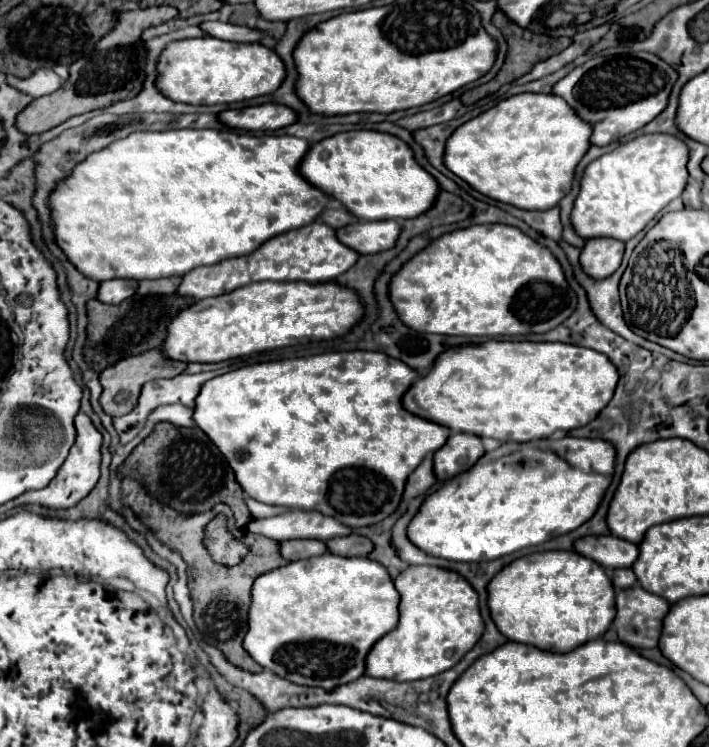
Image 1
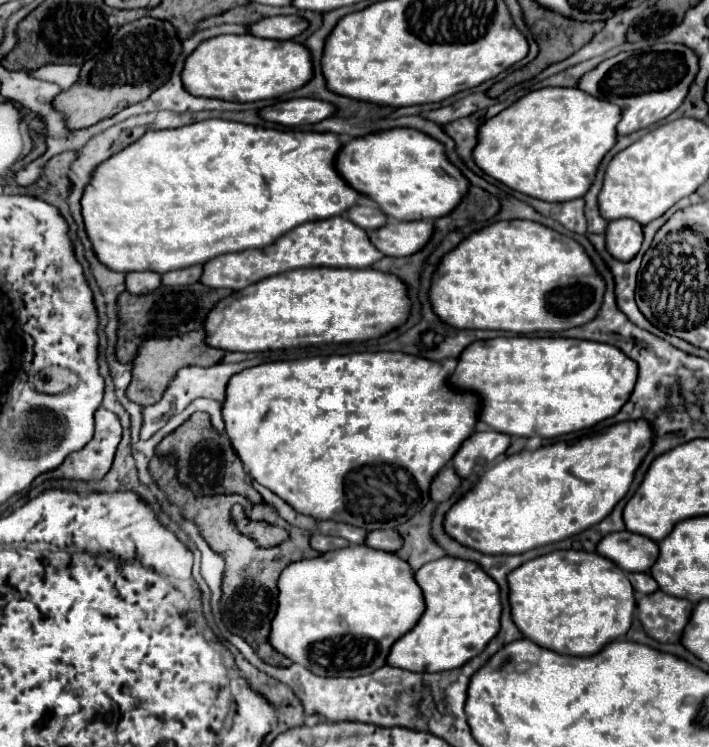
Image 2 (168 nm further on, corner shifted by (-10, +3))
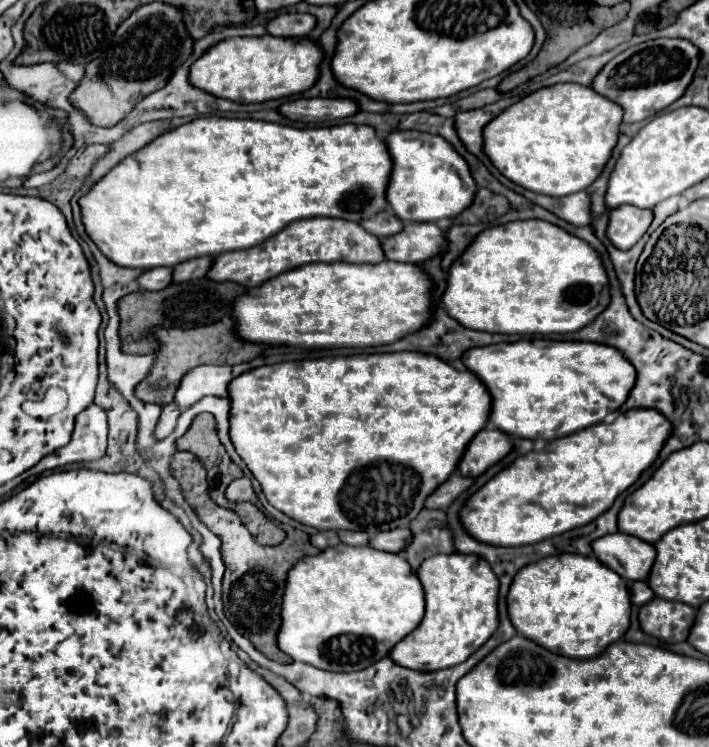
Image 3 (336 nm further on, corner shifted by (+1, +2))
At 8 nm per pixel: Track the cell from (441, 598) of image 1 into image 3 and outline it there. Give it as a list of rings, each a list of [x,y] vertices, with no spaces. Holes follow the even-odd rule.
[[[463,553],[425,559],[417,569],[417,577],[425,589],[425,617],[413,633],[391,649],[389,657],[401,667],[417,671],[437,671],[463,663],[499,625],[499,579],[483,557]]]

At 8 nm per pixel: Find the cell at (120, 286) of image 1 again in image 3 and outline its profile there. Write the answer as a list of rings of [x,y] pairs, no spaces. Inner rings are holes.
[[[161,267],[161,269],[149,269],[141,275],[141,287],[145,291],[161,291],[173,283],[173,269]]]

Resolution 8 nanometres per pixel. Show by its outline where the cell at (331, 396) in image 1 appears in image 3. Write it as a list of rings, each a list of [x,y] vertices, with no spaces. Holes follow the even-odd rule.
[[[397,351],[397,353],[373,353],[349,355],[349,357],[323,357],[307,359],[303,361],[287,361],[277,365],[263,365],[249,373],[243,373],[229,385],[231,405],[233,405],[233,421],[231,421],[231,441],[235,445],[235,451],[239,457],[247,463],[255,479],[261,483],[261,489],[267,497],[267,501],[289,515],[291,519],[311,525],[319,531],[329,529],[351,529],[351,531],[367,531],[367,533],[383,533],[397,527],[409,527],[409,523],[419,515],[419,511],[425,505],[425,499],[443,485],[449,475],[457,469],[463,453],[467,451],[467,445],[471,439],[485,427],[489,413],[491,413],[491,397],[481,379],[473,375],[471,371],[457,371],[443,359],[429,355],[429,353],[417,353],[417,351]]]

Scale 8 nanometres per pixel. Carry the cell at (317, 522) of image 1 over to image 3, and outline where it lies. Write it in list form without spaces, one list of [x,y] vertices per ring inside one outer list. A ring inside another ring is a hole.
[[[339,531],[339,537],[347,545],[369,545],[369,535],[361,531]]]

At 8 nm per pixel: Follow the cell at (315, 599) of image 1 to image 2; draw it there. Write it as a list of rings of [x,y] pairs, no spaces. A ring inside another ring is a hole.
[[[364,544],[324,552],[316,558],[292,562],[278,578],[278,608],[270,624],[270,646],[288,660],[302,664],[316,676],[364,676],[386,664],[390,646],[414,628],[424,612],[414,572],[392,552],[372,550]]]

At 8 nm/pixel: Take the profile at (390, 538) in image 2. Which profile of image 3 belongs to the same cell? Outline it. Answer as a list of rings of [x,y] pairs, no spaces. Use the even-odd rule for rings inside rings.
[[[393,529],[389,533],[379,533],[377,537],[373,537],[371,539],[371,547],[379,549],[379,551],[399,553],[409,545],[411,537],[413,537],[411,529]]]

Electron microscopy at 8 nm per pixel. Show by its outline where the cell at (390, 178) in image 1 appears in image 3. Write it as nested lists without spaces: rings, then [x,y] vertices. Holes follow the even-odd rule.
[[[393,131],[387,137],[393,157],[393,173],[387,189],[387,201],[397,217],[407,221],[453,219],[473,203],[477,193],[475,179],[467,161],[441,135],[421,131]]]

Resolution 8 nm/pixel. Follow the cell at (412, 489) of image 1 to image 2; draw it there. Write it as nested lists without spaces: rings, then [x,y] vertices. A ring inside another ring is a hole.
[[[446,464],[430,482],[430,498],[438,504],[444,502],[452,496],[452,492],[456,490],[456,486],[460,484],[460,478],[456,476],[454,468],[450,464]]]

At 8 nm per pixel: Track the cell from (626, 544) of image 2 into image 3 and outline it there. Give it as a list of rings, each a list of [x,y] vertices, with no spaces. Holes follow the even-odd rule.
[[[613,533],[593,543],[593,555],[627,581],[647,581],[655,547],[627,533]]]

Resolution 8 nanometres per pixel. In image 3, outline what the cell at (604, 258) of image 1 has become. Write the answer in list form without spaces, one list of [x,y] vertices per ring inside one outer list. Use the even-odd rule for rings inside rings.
[[[621,205],[611,211],[607,237],[617,249],[631,249],[649,229],[653,209],[639,209],[635,205]]]

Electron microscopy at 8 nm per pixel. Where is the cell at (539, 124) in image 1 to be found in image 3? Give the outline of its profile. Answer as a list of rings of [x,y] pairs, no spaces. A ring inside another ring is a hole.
[[[557,83],[527,95],[485,127],[485,153],[517,185],[543,195],[571,195],[587,189],[603,171],[619,141],[623,109],[591,87]]]

